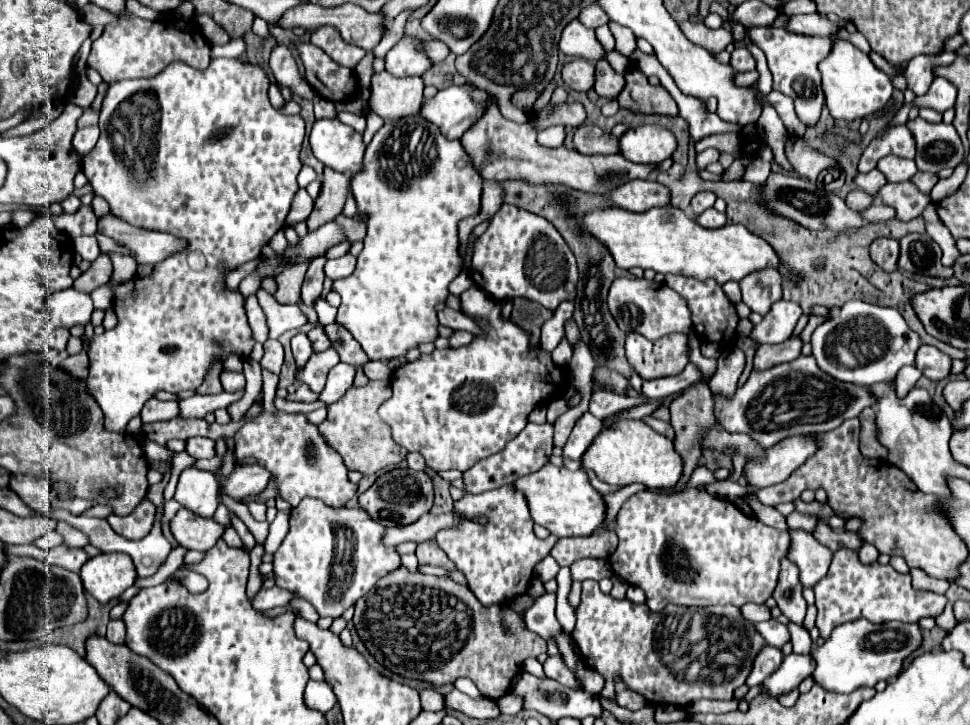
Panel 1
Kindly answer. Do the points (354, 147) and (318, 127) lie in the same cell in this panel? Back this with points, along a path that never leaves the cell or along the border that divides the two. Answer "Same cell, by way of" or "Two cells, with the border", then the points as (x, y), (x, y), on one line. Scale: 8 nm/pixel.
Same cell, by way of (325, 152)

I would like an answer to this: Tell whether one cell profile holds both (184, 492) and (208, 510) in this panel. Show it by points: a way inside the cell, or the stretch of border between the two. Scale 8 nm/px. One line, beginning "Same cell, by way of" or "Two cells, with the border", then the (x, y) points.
Same cell, by way of (205, 506)

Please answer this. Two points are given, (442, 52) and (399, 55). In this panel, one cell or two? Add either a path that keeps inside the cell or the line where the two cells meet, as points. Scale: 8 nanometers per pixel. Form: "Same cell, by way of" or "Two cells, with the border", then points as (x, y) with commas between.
Two cells, with the border (419, 44), (420, 50), (427, 56), (428, 60), (431, 60), (431, 63), (434, 66)

